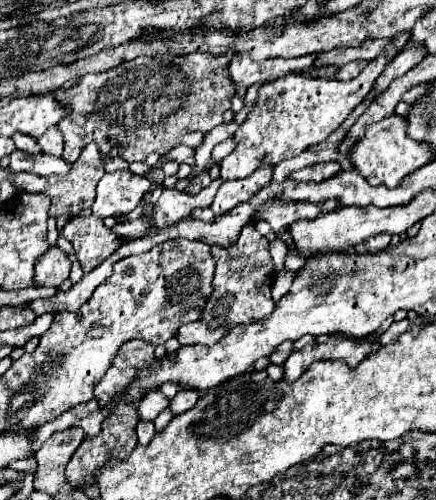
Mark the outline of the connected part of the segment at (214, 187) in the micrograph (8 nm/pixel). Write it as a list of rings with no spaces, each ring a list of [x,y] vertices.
[[[216,179],[198,195],[190,195],[186,191],[176,191],[176,189],[164,189],[156,205],[156,217],[152,217],[152,225],[160,225],[160,227],[172,225],[180,221],[180,217],[190,215],[194,209],[208,207],[214,201],[214,195],[220,189],[220,185],[222,181]]]

